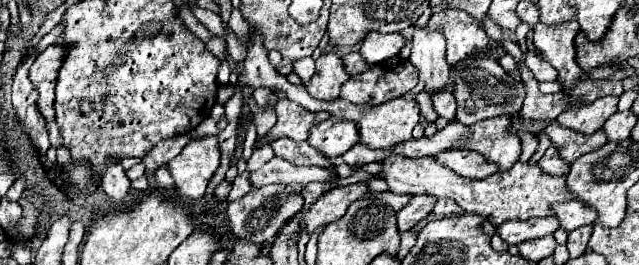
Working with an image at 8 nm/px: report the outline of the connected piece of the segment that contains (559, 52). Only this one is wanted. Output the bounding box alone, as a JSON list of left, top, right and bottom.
[533,18,583,86]

